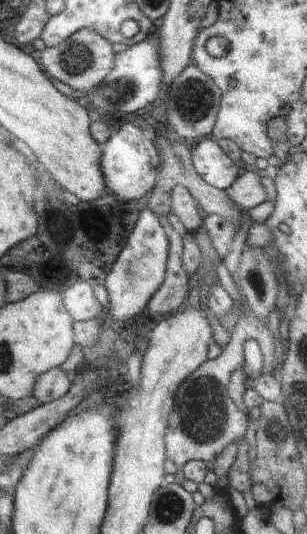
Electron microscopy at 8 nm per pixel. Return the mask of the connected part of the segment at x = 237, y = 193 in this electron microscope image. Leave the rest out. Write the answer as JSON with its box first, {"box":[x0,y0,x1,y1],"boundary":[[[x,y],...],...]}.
{"box":[225,168,267,211],"boundary":[[[242,168],[237,179],[225,190],[225,195],[236,206],[247,211],[266,201],[267,197],[261,178],[254,171],[245,168]]]}

